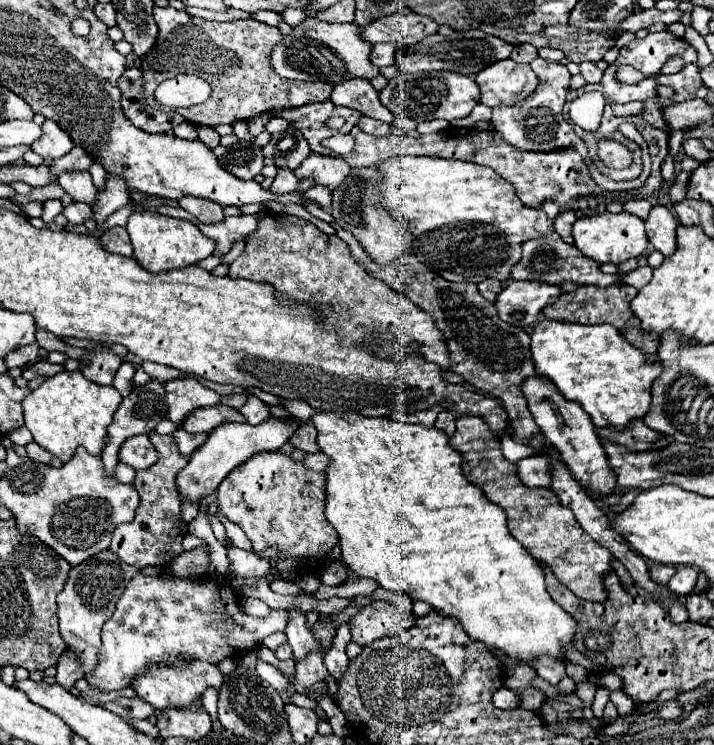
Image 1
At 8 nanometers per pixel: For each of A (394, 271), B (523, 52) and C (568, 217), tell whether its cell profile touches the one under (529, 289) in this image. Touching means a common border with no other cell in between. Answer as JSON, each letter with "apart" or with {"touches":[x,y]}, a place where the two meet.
{"A":{"touches":[503,318]},"B":"apart","C":"apart"}

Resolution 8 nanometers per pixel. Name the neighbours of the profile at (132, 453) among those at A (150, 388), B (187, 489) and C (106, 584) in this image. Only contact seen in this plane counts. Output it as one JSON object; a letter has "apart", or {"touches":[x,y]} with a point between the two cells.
{"A":{"touches":[125,440]},"B":"apart","C":"apart"}

